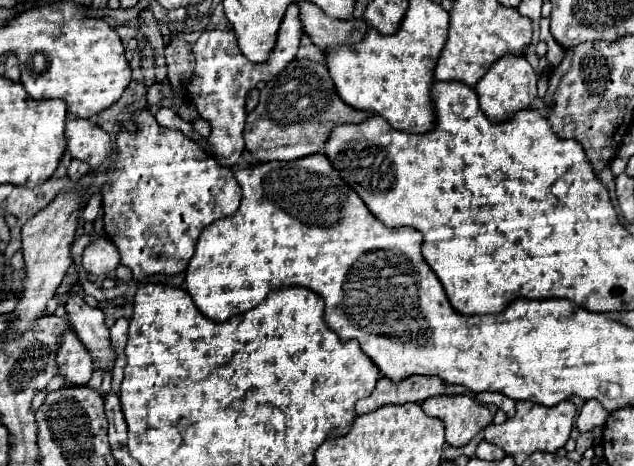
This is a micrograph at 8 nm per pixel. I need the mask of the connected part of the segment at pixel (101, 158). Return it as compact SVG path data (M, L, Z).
M73 119L65 127L67 151L73 159L89 163L89 169L99 169L111 155L111 139L109 135L95 123L87 119Z

